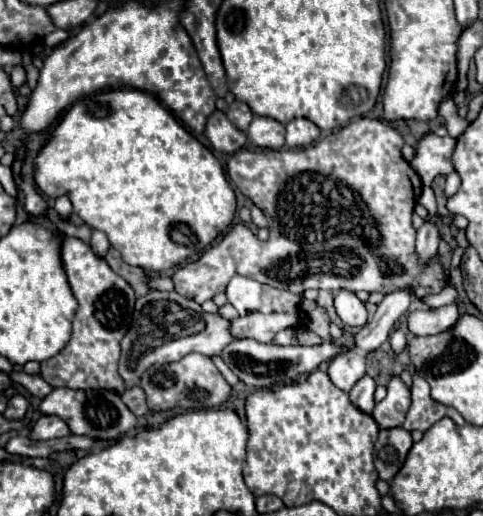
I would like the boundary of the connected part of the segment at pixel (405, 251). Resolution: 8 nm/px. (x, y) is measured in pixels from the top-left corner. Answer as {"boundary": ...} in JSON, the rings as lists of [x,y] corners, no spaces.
{"boundary":[[[359,118],[343,126],[337,134],[329,134],[319,140],[315,146],[294,150],[284,147],[279,150],[237,150],[227,162],[229,178],[267,216],[271,236],[267,242],[261,242],[243,224],[231,226],[217,246],[203,252],[199,260],[177,268],[173,274],[175,292],[203,304],[215,294],[225,292],[235,274],[245,274],[247,278],[293,294],[301,294],[307,288],[325,288],[335,292],[347,288],[353,292],[365,290],[381,294],[407,288],[417,298],[441,292],[445,284],[449,284],[449,278],[445,276],[439,256],[421,264],[415,252],[415,228],[411,226],[411,214],[417,198],[421,196],[423,184],[417,178],[417,172],[401,156],[401,146],[403,138],[389,124],[375,118]]]}

